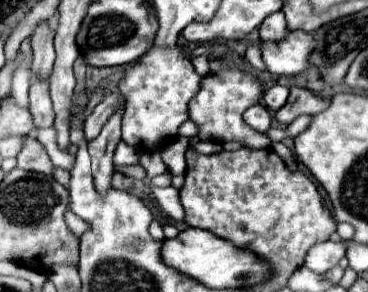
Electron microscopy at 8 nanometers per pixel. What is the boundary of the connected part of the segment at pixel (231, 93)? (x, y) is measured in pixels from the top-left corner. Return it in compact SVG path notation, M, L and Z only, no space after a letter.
M221 69L213 75L207 75L201 81L199 93L189 101L189 119L197 125L199 133L197 137L201 141L213 141L213 143L225 143L225 141L239 141L245 147L253 149L265 149L271 145L271 139L263 133L257 133L243 121L243 111L263 97L263 83L257 75L245 73L241 69Z

